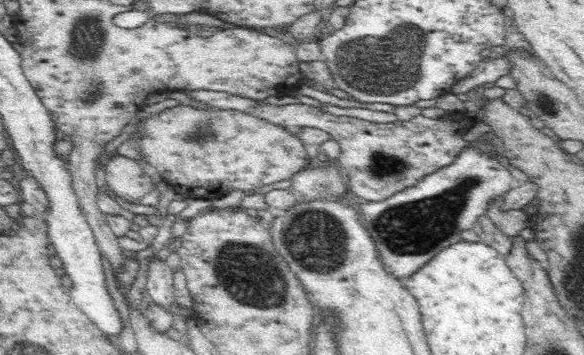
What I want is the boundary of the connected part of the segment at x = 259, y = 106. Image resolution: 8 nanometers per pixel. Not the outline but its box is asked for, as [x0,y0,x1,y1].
[187,90,495,201]

